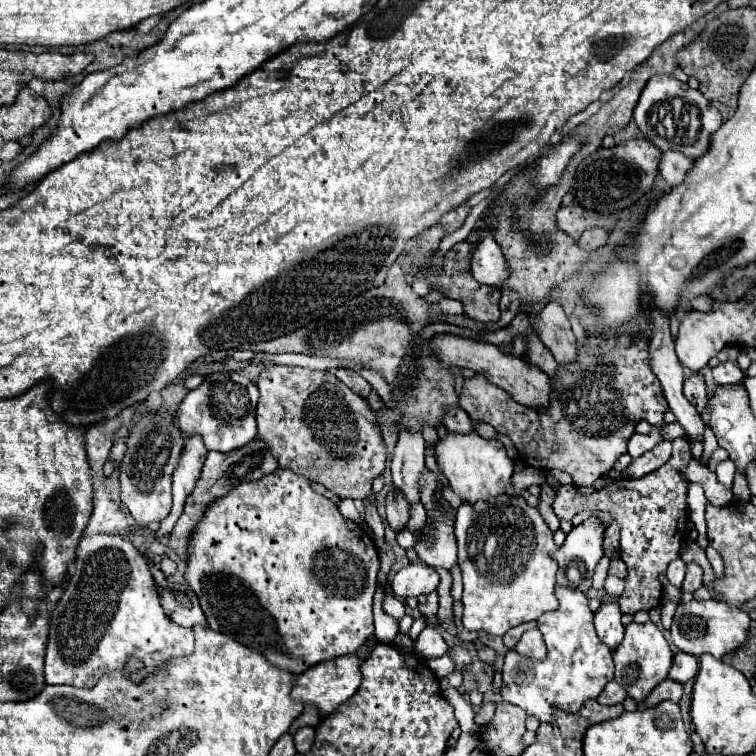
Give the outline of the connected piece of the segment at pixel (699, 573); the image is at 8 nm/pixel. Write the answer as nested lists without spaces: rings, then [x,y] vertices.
[[[687,564],[687,576],[681,586],[683,592],[695,592],[703,586],[703,570],[697,564]]]

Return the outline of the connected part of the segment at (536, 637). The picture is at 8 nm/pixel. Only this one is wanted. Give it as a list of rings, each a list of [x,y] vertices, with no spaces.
[[[529,630],[521,636],[521,640],[517,642],[515,650],[521,656],[527,656],[531,660],[545,660],[547,656],[547,648],[545,648],[545,640],[543,634],[539,630]]]

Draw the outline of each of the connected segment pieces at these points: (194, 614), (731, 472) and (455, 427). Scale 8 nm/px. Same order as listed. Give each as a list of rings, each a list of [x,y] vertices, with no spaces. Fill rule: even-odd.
[[[169,580],[165,588],[159,588],[161,606],[165,608],[165,614],[183,628],[193,626],[207,626],[207,620],[203,616],[203,610],[199,606],[197,594],[191,590],[189,584],[179,584]]]
[[[723,460],[717,464],[717,480],[725,486],[725,488],[733,488],[733,476],[735,476],[735,466],[731,464],[731,460]]]
[[[451,408],[451,410],[445,414],[443,424],[445,424],[445,428],[447,428],[449,432],[455,432],[455,434],[457,434],[457,432],[459,432],[459,434],[469,434],[469,432],[475,430],[471,418],[469,418],[469,416],[465,414],[465,410],[461,410],[461,408]]]

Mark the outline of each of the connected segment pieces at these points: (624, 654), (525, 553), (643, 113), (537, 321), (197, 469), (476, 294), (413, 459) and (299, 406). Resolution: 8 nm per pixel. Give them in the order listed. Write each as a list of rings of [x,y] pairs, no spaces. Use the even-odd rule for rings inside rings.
[[[631,622],[625,628],[623,642],[613,652],[613,662],[615,662],[615,680],[627,690],[627,694],[633,700],[643,702],[651,694],[651,690],[661,680],[667,678],[669,668],[673,664],[673,650],[671,650],[669,642],[665,640],[663,632],[653,622],[645,622],[645,624]]]
[[[511,494],[499,496],[493,504],[461,504],[455,512],[455,536],[459,548],[459,568],[463,572],[461,622],[467,630],[483,630],[491,636],[503,636],[513,626],[537,620],[541,614],[557,610],[557,598],[553,594],[557,562],[549,556],[557,552],[557,546],[537,508],[527,506],[523,498]]]
[[[653,76],[641,92],[639,104],[633,114],[637,128],[651,140],[659,150],[679,150],[691,160],[705,154],[709,136],[723,124],[723,118],[715,106],[689,84],[679,82],[673,76]]]
[[[549,302],[541,312],[537,312],[531,320],[531,328],[561,366],[575,362],[577,340],[571,332],[569,318],[565,316],[559,302]]]
[[[191,436],[183,446],[179,464],[177,464],[177,468],[173,472],[173,478],[171,478],[173,508],[171,508],[171,514],[161,522],[161,528],[159,528],[161,536],[169,536],[175,522],[179,520],[179,516],[183,512],[183,506],[185,506],[185,500],[197,484],[197,478],[201,474],[205,458],[207,458],[207,448],[205,448],[203,440],[199,436]]]
[[[469,242],[455,244],[455,246],[445,254],[443,270],[441,270],[441,274],[439,274],[437,278],[433,278],[433,286],[435,286],[435,290],[445,292],[447,298],[459,300],[459,302],[465,306],[465,314],[467,314],[471,320],[477,320],[477,322],[497,322],[497,320],[499,320],[499,298],[501,298],[501,292],[499,292],[497,288],[493,288],[493,286],[479,284],[479,282],[471,276],[469,256],[471,256],[471,244],[469,244]]]
[[[401,434],[393,452],[391,472],[395,488],[413,506],[421,502],[421,478],[425,470],[425,440],[421,434]]]
[[[267,366],[257,380],[257,388],[261,392],[257,404],[257,438],[267,444],[279,468],[293,470],[307,476],[311,482],[323,484],[337,498],[371,498],[371,484],[385,470],[387,456],[375,412],[369,408],[365,398],[355,394],[331,372],[315,372],[299,366]]]

